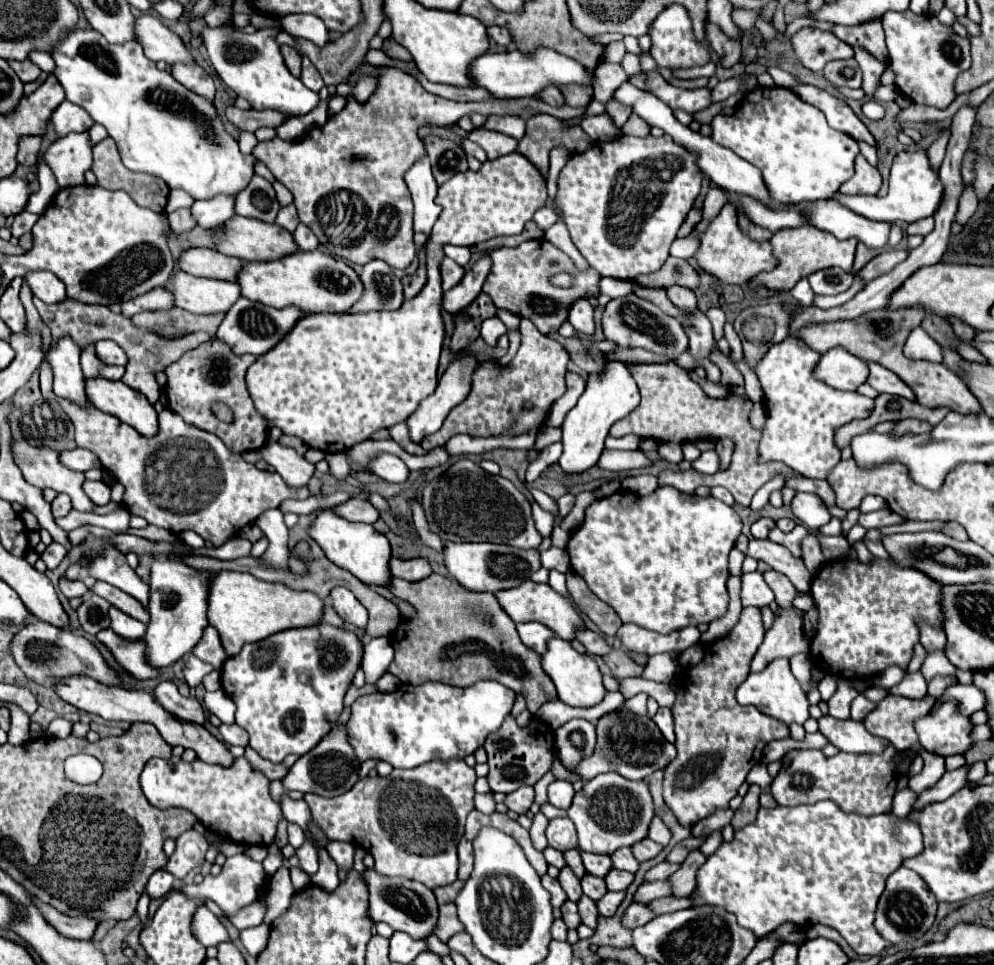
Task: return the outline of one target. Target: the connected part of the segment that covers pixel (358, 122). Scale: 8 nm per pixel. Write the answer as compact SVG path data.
M382 68L380 86L372 94L372 98L360 106L354 98L348 98L348 104L342 112L332 116L324 126L310 130L298 142L286 142L282 138L274 138L268 142L260 142L254 150L254 156L268 166L278 182L282 182L292 194L294 204L298 208L300 222L304 222L320 240L320 244L354 264L368 264L370 260L384 260L392 268L404 270L416 256L416 246L412 240L412 198L408 186L404 182L404 174L416 162L416 158L424 156L424 144L416 136L416 130L422 124L438 124L448 126L456 124L466 114L496 114L496 116L520 116L530 118L536 114L550 114L558 120L574 120L584 116L586 108L568 108L568 106L548 106L536 98L524 100L484 100L484 102L452 102L428 94L410 74L398 68Z

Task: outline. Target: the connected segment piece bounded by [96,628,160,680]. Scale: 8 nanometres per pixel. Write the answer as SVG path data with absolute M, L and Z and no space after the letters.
M110 628L102 630L98 636L98 642L102 642L112 656L116 658L116 662L136 680L146 680L146 678L156 678L160 674L160 670L154 670L144 656L146 650L146 642L126 642L120 636L116 636Z

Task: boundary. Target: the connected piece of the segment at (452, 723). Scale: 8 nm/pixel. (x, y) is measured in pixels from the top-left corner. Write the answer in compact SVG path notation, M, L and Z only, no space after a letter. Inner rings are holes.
M480 680L468 688L456 688L442 682L424 682L420 686L402 684L400 690L360 696L354 706L348 728L348 742L358 762L384 760L394 768L416 768L432 760L462 760L474 754L486 736L500 728L512 710L516 694L500 682Z

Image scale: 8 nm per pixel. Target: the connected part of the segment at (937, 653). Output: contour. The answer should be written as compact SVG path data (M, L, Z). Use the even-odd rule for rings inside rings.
M928 650L926 652L926 658L922 662L920 672L926 678L926 682L930 682L938 674L940 676L954 676L956 668L946 660L946 656L942 654L942 650Z

